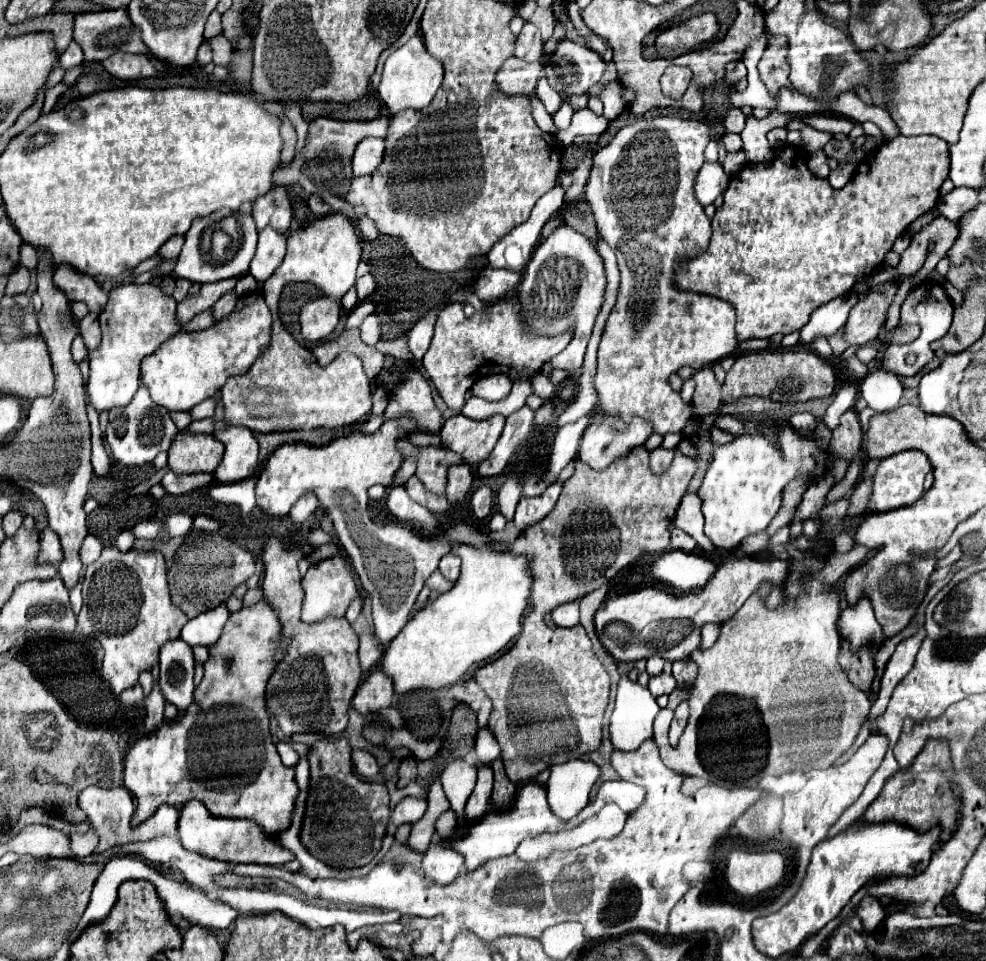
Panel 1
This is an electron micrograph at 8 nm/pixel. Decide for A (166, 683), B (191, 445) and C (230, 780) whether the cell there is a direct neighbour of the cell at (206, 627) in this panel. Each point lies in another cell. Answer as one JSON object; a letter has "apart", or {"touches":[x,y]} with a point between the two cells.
{"A":{"touches":[185,642]},"B":"apart","C":{"touches":[221,631]}}

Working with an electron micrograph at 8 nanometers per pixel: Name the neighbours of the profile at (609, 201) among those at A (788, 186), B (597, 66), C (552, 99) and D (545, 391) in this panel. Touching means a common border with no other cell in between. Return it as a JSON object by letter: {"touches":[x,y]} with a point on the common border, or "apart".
{"A":{"touches":[704,293]},"B":"apart","C":"apart","D":"apart"}

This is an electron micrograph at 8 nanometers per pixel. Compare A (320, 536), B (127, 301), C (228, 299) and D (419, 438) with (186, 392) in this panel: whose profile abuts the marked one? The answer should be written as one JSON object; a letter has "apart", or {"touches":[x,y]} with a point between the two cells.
{"A":"apart","B":{"touches":[152,353]},"C":{"touches":[230,313]},"D":"apart"}

